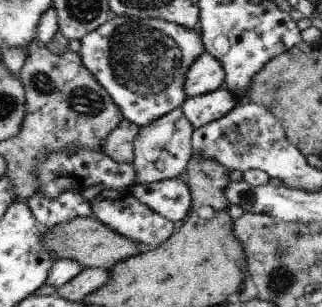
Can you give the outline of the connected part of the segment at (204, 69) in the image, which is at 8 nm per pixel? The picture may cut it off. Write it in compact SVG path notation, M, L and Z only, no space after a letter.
M204 52L191 65L184 84L188 97L212 93L224 87L226 76L221 63L208 52Z

